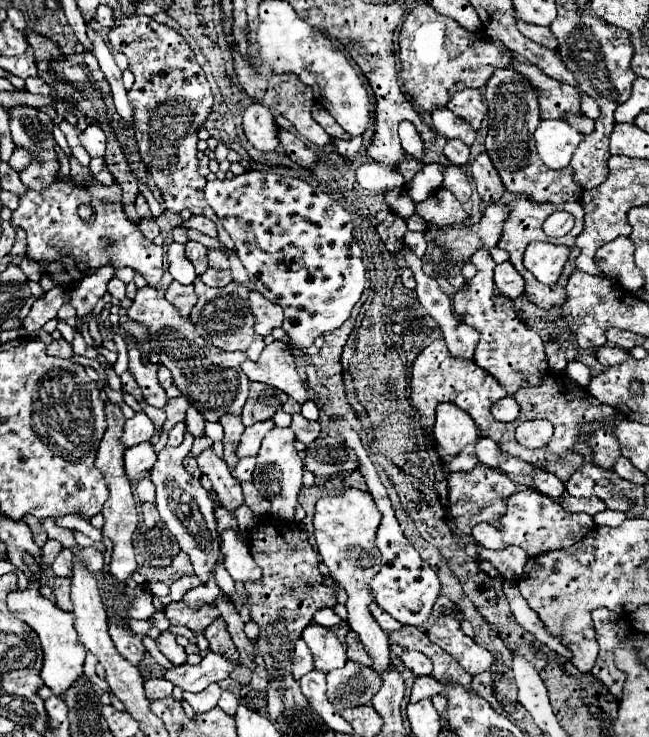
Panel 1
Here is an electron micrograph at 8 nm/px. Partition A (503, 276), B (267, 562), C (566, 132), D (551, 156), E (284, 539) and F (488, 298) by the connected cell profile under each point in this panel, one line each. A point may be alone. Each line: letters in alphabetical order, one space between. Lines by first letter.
A
B E
C D
F

